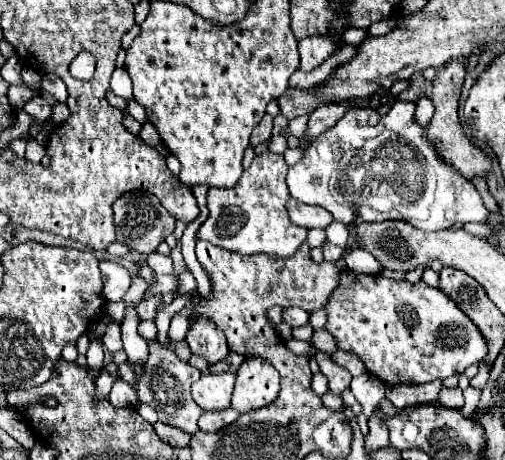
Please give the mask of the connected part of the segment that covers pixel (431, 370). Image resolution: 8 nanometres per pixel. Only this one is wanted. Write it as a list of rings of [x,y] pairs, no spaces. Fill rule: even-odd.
[[[342,271],[340,285],[334,289],[326,305],[328,323],[326,329],[338,339],[338,347],[356,353],[368,373],[380,377],[386,385],[396,383],[428,383],[432,379],[446,379],[454,373],[462,373],[468,365],[480,363],[488,355],[488,343],[470,317],[440,289],[426,283],[392,281],[380,275],[360,275]]]

